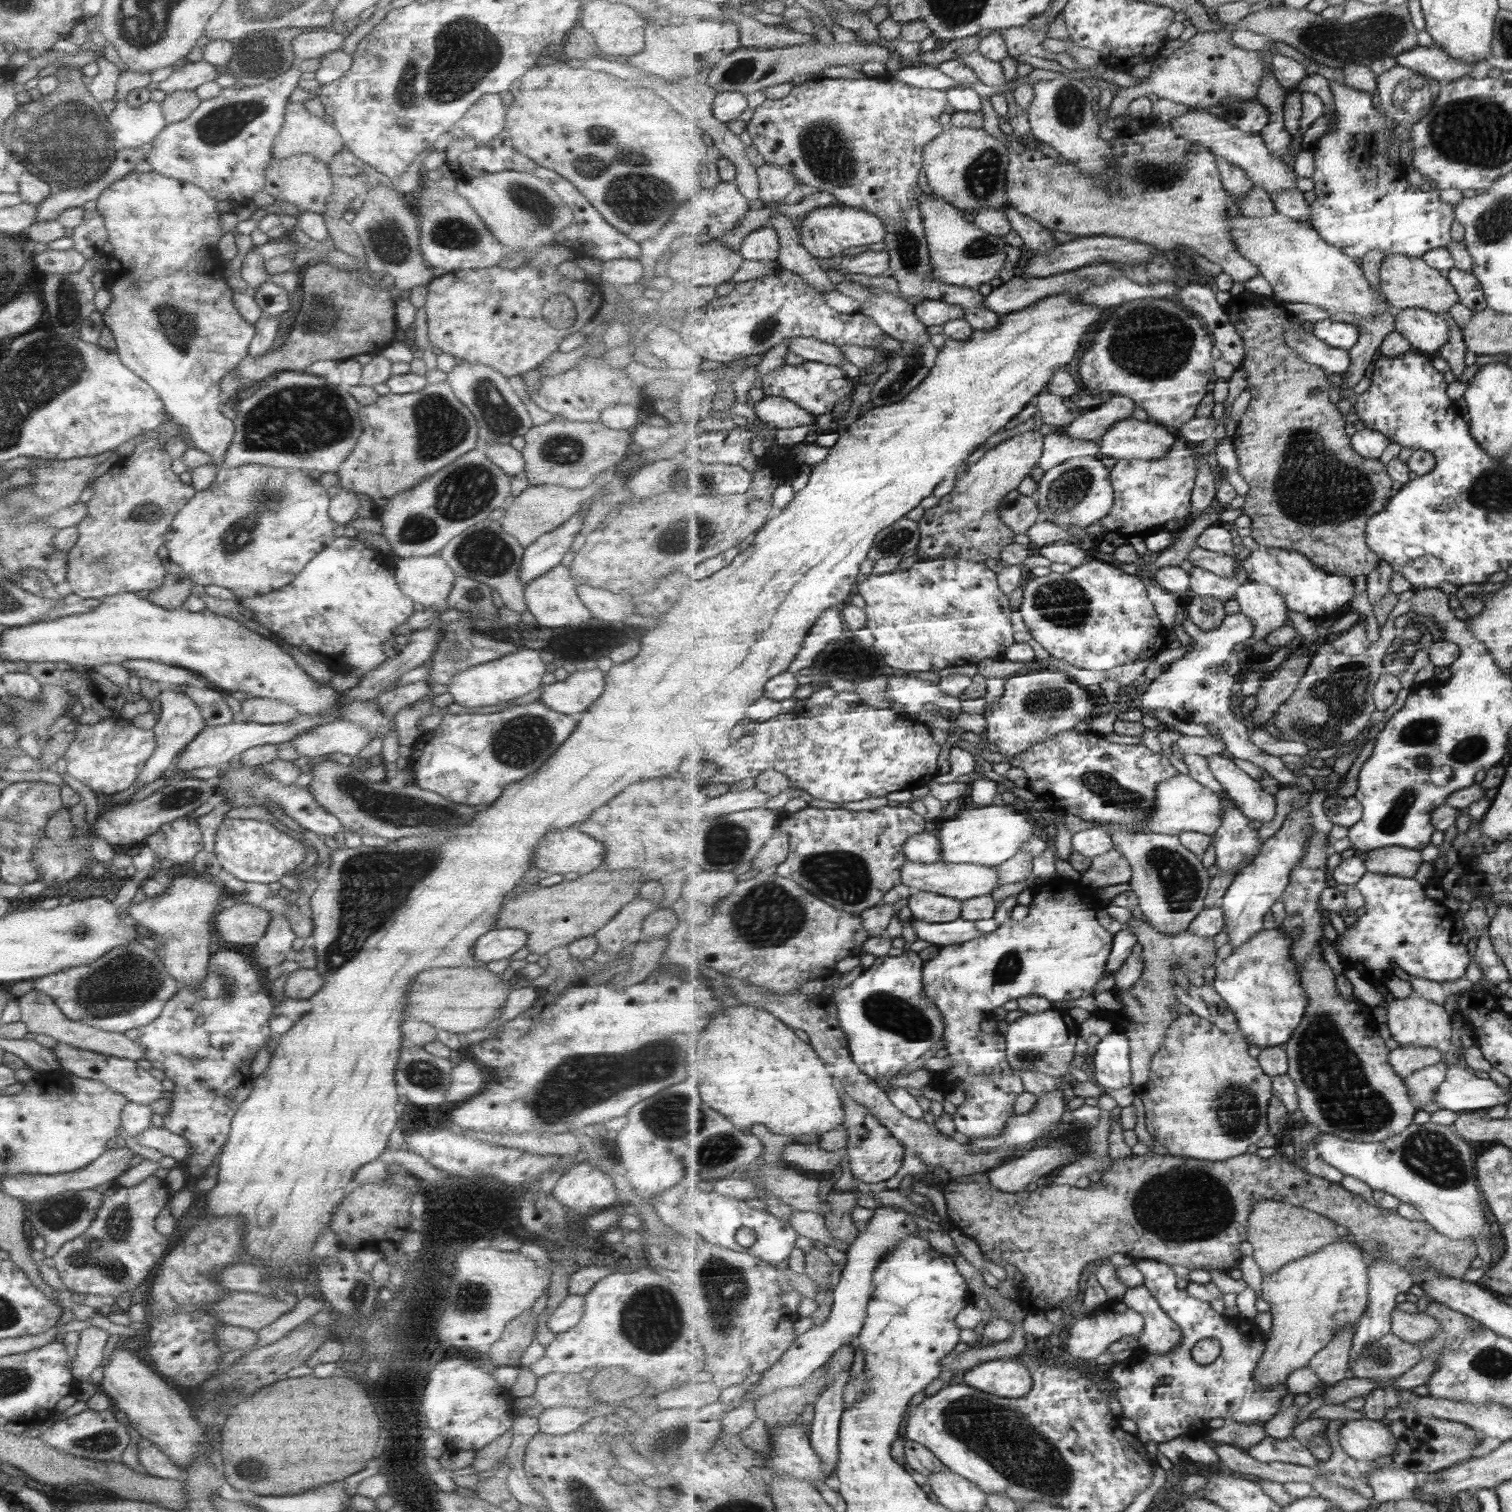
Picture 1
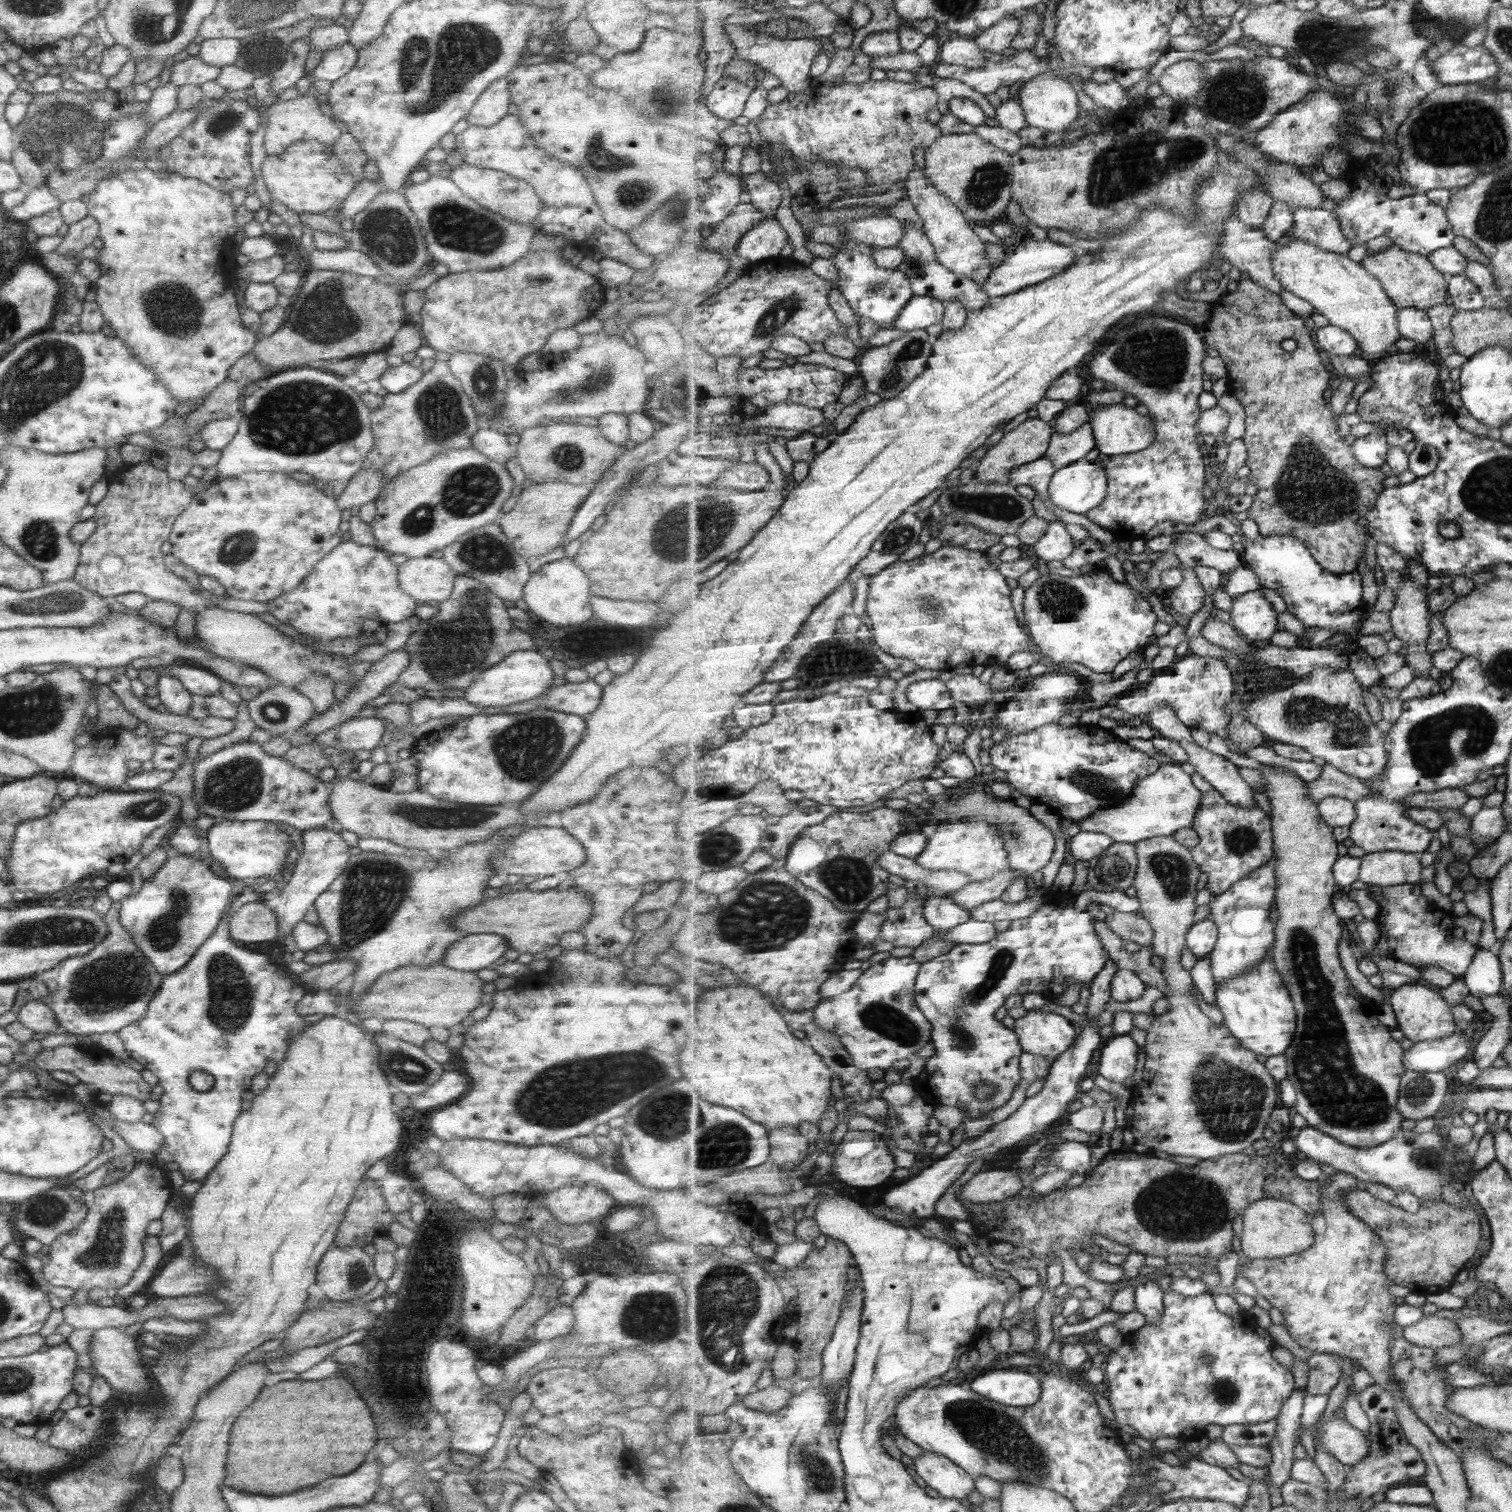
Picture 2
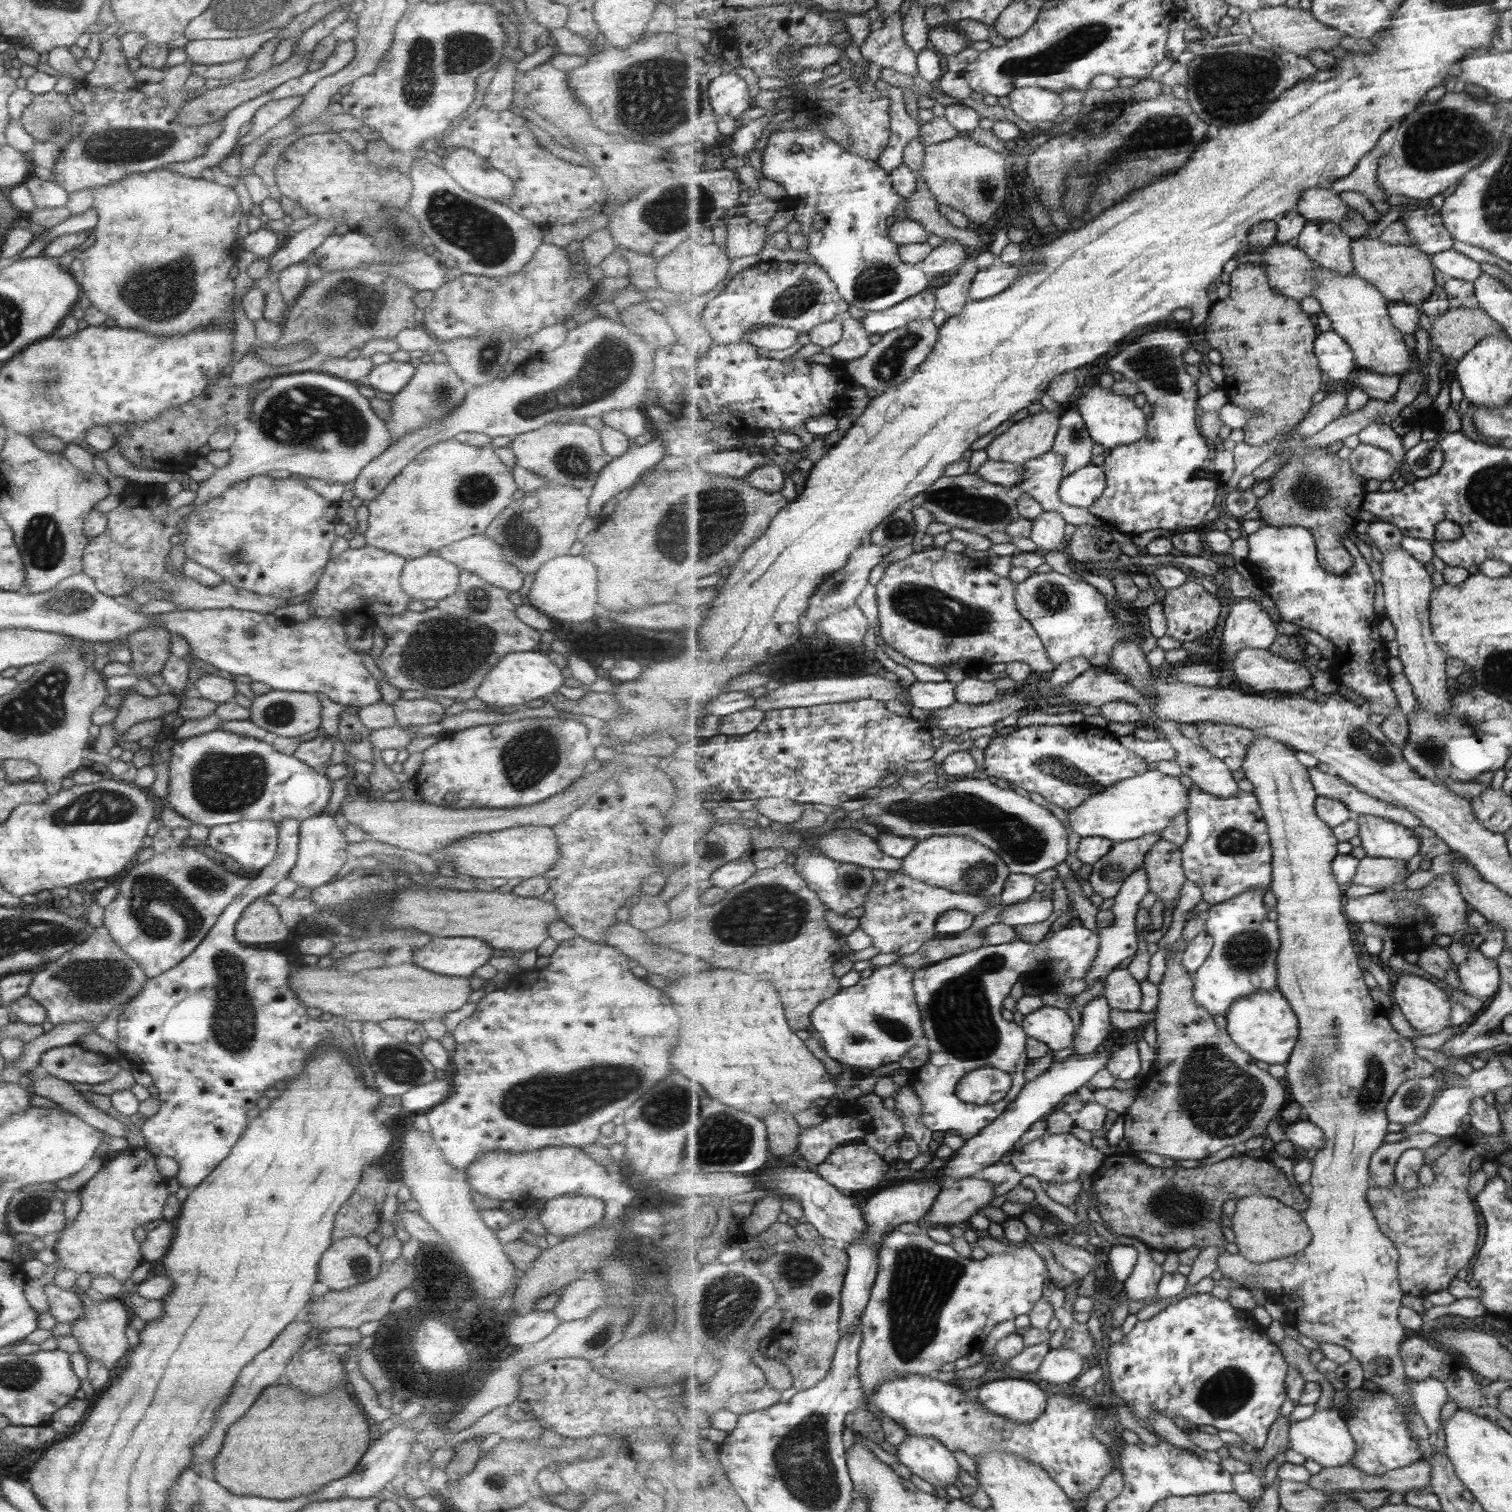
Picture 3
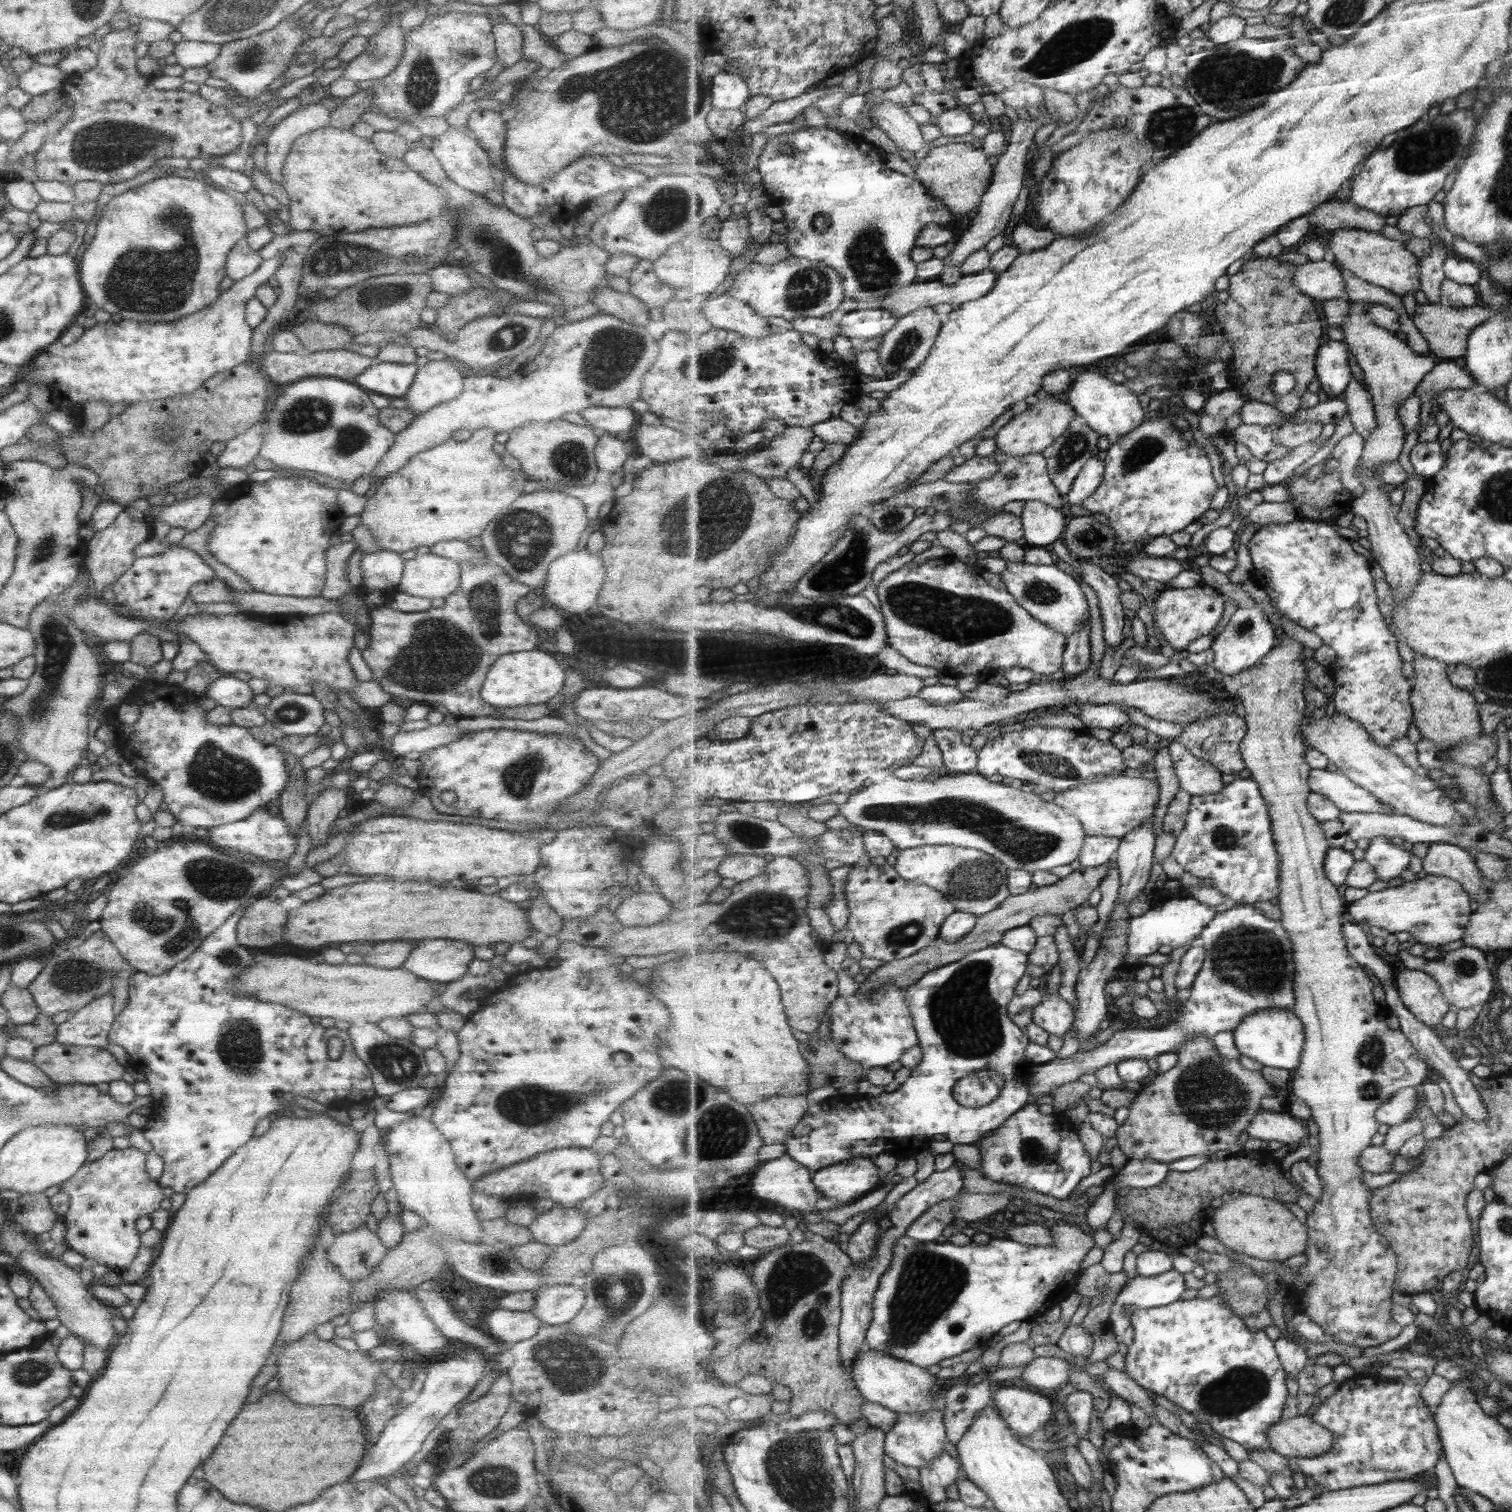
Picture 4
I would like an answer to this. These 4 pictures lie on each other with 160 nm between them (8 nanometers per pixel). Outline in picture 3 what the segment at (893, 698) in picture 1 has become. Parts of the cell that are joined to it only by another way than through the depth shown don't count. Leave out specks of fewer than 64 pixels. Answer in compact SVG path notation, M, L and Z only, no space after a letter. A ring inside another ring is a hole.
M915 681L909 688L915 712L943 711L957 703L956 685L945 682L920 682Z

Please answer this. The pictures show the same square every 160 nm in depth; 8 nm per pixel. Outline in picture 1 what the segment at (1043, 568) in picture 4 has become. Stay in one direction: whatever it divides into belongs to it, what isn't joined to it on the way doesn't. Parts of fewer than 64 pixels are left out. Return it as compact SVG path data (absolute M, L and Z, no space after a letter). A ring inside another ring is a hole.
M1092 558L1063 574L1051 571L1042 577L1028 576L1022 592L1019 612L1032 638L1051 657L1065 660L1077 668L1111 670L1122 664L1161 654L1169 644L1167 629L1161 624L1145 582L1136 574L1121 571L1115 564Z

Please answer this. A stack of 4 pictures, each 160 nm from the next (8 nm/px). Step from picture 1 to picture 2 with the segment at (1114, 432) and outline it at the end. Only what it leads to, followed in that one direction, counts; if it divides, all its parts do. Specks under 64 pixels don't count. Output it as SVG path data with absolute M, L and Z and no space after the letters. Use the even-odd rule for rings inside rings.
M1124 403L1110 406L1096 406L1090 413L1089 424L1092 425L1096 437L1096 447L1103 459L1106 457L1131 455L1144 451L1155 443L1156 425L1150 416L1141 416L1135 408Z

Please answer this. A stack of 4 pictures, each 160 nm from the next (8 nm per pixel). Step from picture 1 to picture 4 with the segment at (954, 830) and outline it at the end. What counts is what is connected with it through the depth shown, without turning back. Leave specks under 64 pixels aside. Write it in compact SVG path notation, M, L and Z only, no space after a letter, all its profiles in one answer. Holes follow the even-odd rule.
M921 846L900 850L892 860L894 868L905 880L929 885L956 905L960 912L987 916L1012 896L1008 887L1010 869L995 856L971 848L957 846Z

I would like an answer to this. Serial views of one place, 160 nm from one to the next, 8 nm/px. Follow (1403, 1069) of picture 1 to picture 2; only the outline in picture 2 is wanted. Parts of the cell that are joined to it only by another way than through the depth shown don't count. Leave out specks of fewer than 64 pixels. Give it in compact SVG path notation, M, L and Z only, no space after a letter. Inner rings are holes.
M1463 1032L1441 1040L1413 1043L1404 1056L1404 1065L1415 1072L1443 1072L1451 1064L1465 1058L1469 1052L1472 1032Z

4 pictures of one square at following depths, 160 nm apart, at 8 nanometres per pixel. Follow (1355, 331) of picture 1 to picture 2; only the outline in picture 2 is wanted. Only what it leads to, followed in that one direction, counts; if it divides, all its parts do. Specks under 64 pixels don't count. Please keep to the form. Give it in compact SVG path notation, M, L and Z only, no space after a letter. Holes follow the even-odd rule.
M1326 325L1314 329L1318 347L1328 356L1353 356L1359 353L1358 340L1344 328Z

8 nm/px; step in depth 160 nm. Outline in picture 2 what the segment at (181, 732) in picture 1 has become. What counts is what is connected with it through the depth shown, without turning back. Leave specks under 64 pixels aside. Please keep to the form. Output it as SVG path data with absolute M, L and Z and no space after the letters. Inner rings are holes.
M162 674L156 680L155 688L157 688L157 700L160 702L162 711L177 716L188 713L192 694L189 694L177 680Z

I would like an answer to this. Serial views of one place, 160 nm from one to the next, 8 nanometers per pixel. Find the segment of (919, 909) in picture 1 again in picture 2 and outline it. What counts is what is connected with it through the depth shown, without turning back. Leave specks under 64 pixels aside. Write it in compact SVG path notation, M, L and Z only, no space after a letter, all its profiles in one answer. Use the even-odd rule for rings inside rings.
M931 896L925 902L924 917L937 931L951 930L972 919L971 912L965 910L963 906L951 902L949 898L939 898L939 896Z

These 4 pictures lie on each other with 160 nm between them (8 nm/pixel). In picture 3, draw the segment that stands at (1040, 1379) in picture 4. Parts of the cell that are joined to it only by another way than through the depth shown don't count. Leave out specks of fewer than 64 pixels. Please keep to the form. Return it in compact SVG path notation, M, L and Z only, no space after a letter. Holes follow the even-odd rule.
M1071 1348L1051 1350L1039 1367L1039 1378L1049 1384L1063 1385L1077 1380L1085 1370L1085 1358Z

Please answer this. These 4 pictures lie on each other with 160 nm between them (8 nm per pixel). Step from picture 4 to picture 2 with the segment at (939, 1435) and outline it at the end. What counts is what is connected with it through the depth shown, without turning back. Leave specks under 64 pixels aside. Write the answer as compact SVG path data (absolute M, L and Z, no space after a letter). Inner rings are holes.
M925 1451L914 1460L914 1470L924 1482L945 1498L965 1501L976 1489L976 1480L953 1460Z

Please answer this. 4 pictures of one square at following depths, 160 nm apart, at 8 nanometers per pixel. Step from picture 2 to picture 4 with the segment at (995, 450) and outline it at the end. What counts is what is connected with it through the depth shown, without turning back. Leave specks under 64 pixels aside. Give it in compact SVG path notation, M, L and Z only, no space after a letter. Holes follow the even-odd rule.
M1049 396L1049 399L1037 401L999 431L995 436L998 449L1011 456L1042 453L1069 430L1075 415L1077 415L1076 409L1073 409L1064 397Z

